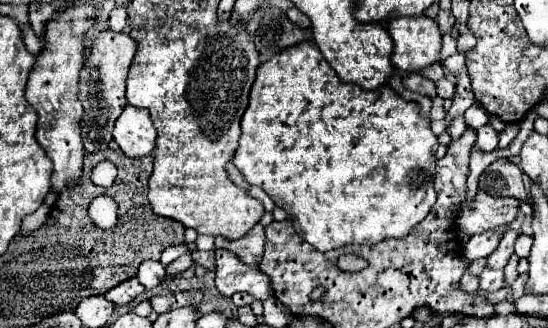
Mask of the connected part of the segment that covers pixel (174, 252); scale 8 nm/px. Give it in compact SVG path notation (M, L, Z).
M179 244L179 246L169 246L163 254L161 254L161 262L167 266L167 264L171 264L173 260L177 260L179 256L183 256L183 254L189 254L189 248L185 246L185 244Z

